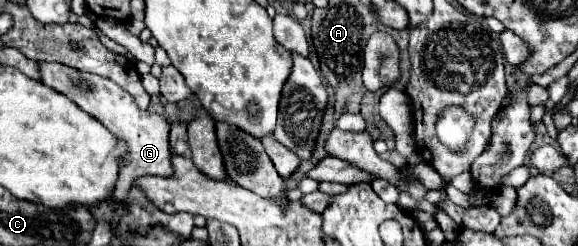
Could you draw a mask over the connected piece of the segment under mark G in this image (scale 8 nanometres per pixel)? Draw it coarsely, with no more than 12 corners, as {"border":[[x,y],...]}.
{"border":[[56,62],[42,82],[128,144],[116,202],[134,180],[172,176],[170,124],[116,82]]}

